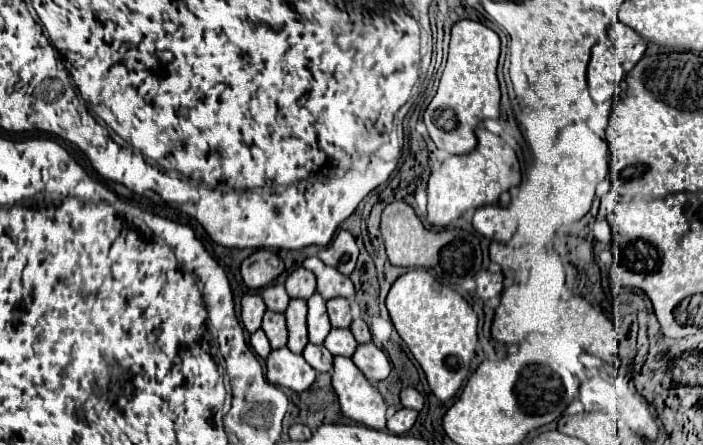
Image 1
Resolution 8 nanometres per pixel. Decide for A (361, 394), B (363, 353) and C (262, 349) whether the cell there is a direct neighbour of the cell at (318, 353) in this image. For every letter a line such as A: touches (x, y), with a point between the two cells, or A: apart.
A: touches (332, 364)
B: apart
C: apart

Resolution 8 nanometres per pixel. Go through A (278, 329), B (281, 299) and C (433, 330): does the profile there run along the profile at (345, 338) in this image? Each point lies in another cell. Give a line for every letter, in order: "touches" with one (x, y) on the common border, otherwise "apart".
A: apart
B: apart
C: apart

